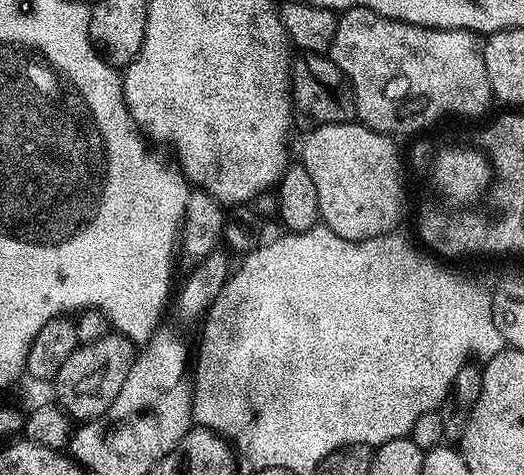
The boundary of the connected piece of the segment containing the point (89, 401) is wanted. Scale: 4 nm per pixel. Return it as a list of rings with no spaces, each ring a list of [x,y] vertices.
[[[109,334],[103,339],[75,349],[73,354],[65,360],[63,366],[55,375],[53,387],[55,387],[54,399],[58,407],[70,418],[76,419],[76,423],[87,423],[95,420],[101,414],[107,412],[113,399],[117,398],[122,383],[133,359],[132,343],[126,337]]]

